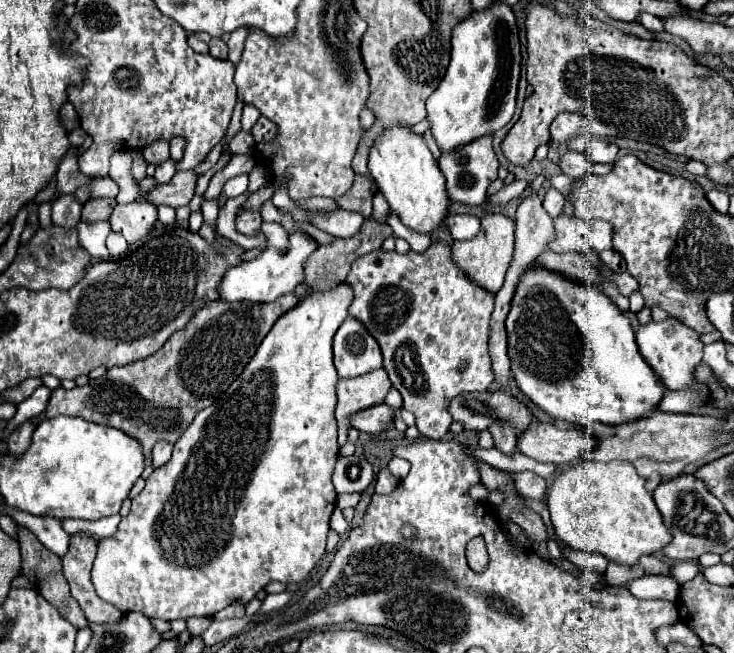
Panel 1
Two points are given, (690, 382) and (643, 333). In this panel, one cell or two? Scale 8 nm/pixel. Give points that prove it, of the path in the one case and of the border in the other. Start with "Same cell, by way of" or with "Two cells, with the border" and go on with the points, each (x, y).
Same cell, by way of (675, 362)

